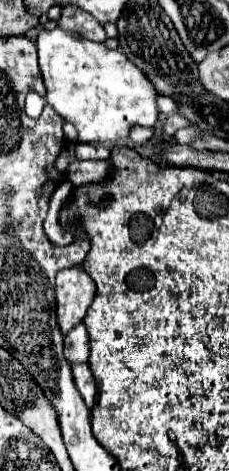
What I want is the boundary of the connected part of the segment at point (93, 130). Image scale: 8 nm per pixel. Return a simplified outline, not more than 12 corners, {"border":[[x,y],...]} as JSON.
{"border":[[62,28],[36,46],[46,102],[80,142],[158,122],[158,90],[122,50]]}

